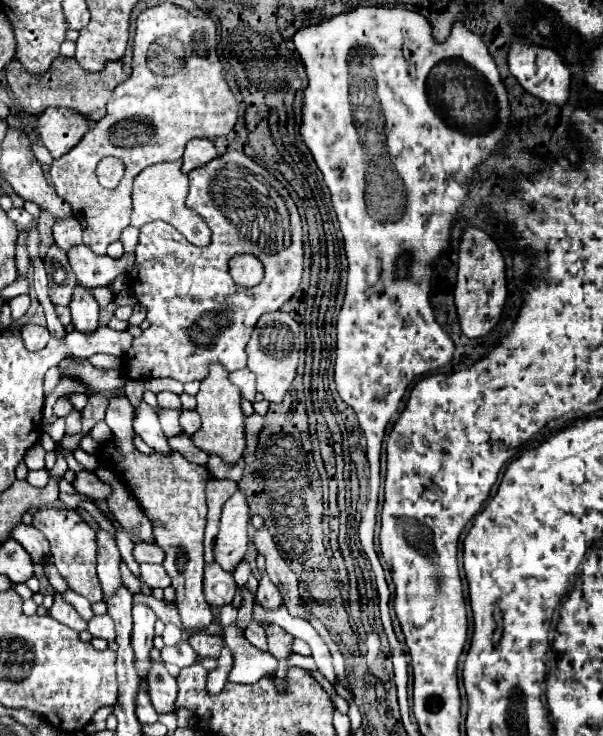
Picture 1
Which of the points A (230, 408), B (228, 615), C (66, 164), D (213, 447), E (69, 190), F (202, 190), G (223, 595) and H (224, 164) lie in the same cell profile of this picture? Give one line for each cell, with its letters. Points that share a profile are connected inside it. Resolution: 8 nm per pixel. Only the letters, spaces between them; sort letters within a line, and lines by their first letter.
A D
B
C E
F H
G

